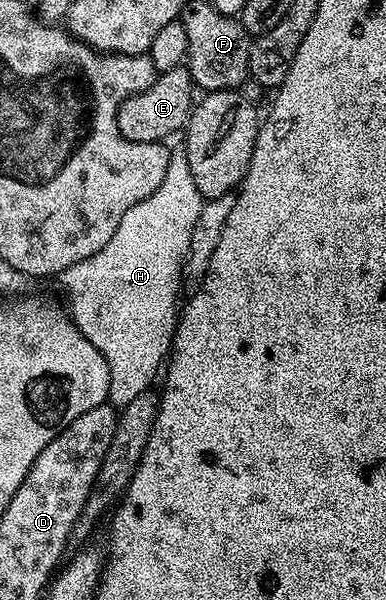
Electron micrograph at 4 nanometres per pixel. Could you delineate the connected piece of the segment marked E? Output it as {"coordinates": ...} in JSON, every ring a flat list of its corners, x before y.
{"coordinates":[[181,64,157,73,154,84,137,94,131,94,116,114,118,132,131,142,164,142,171,134,179,135,188,125,188,115,194,105,194,83,187,65]]}

